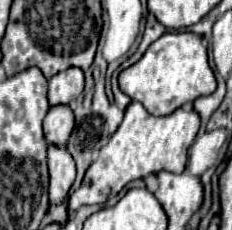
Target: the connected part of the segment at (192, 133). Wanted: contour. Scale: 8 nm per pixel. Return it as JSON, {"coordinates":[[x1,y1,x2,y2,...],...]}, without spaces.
{"coordinates":[[132,101,126,107,126,115,118,131,100,149,98,159,88,167,80,189,76,189,70,195,68,213,74,213,82,205,106,203,126,183,134,179,142,179,150,173,158,173,158,171,182,173,186,167,186,159,188,159,188,147,196,139,198,129,200,129,200,117,196,111,176,109,170,115,156,117,156,115,150,115,142,103]]}

